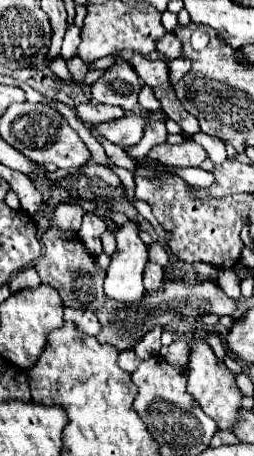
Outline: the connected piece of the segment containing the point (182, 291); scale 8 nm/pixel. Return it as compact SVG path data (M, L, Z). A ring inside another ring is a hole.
M50 227L42 235L42 243L44 243L44 253L36 261L36 267L34 267L38 271L42 283L54 287L66 307L90 309L102 325L96 339L102 345L116 347L120 353L134 349L140 343L140 339L146 333L150 333L156 325L166 327L173 318L169 316L173 316L174 313L186 315L186 317L200 317L204 313L234 315L238 309L238 301L228 299L216 281L202 281L196 285L189 285L172 279L166 281L160 291L146 291L140 301L134 301L134 303L112 301L104 295L104 289L102 289L106 271L86 251L86 247L82 245L82 241L76 233L66 233L58 227Z

